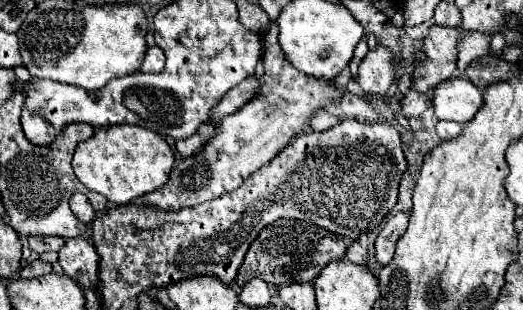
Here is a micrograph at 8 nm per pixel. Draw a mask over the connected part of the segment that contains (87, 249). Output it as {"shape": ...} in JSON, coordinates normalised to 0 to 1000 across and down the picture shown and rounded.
{"shape":[[[163,765],[128,771],[128,784],[113,803],[113,855],[155,926],[185,926],[185,848],[189,816],[178,777]]]}

